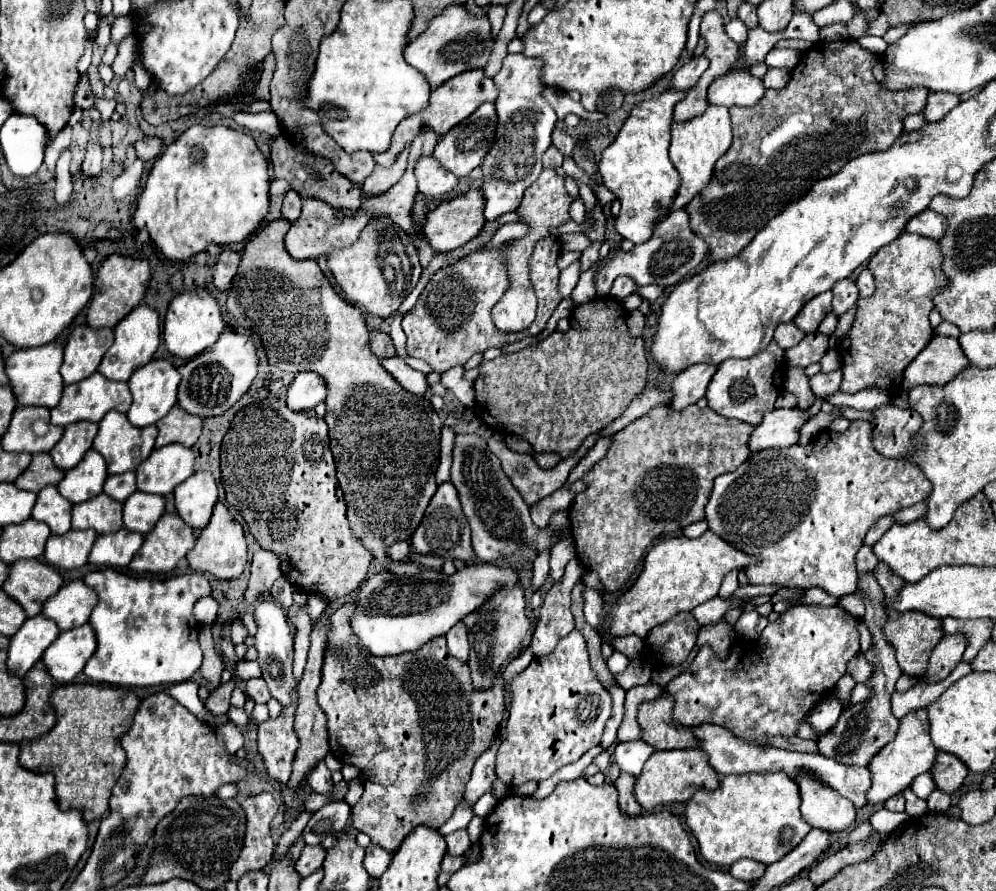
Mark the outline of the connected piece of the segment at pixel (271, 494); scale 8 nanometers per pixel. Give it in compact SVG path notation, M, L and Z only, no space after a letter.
M264 398L264 400L256 400L248 406L244 406L232 420L224 440L222 440L222 452L220 452L220 460L222 460L222 484L226 490L226 500L230 506L234 506L242 518L248 522L252 536L256 538L256 542L260 544L260 548L264 550L272 550L280 556L280 564L282 564L282 572L284 576L290 580L290 584L294 584L296 588L302 588L306 592L318 592L322 596L326 596L330 602L334 602L340 596L346 596L350 592L354 592L368 574L368 566L372 562L372 554L358 542L358 538L352 536L348 520L346 520L346 506L344 506L344 494L338 486L338 478L336 478L336 466L334 466L334 458L332 458L332 450L330 450L330 440L328 440L328 426L322 418L318 418L312 410L304 410L304 412L294 412L288 410L288 406L278 400L278 398Z

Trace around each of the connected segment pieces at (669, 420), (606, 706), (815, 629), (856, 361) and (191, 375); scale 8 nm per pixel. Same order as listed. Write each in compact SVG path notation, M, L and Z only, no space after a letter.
M658 404L612 438L606 456L582 476L586 490L576 494L568 510L570 534L576 544L578 560L598 574L604 590L620 590L634 572L644 550L656 538L680 532L688 524L704 520L704 506L712 492L714 478L736 470L746 460L748 434L752 434L752 430L752 424L728 420L710 408L700 410L696 404L682 412L672 410L670 404Z
M572 630L568 636L564 636L550 656L534 658L532 664L514 678L512 690L514 700L506 722L506 738L496 756L496 776L506 786L520 786L528 780L540 782L544 778L550 778L556 770L576 762L582 754L600 744L604 724L610 718L612 700L608 690L600 686L598 678L590 668L586 640L578 630Z
M820 604L794 606L780 614L776 622L770 622L764 628L760 640L752 646L754 650L750 650L748 654L746 650L736 650L742 648L742 642L738 646L732 646L734 650L730 650L730 656L724 662L718 660L710 648L700 648L686 672L682 672L666 686L666 690L670 690L676 700L674 718L676 722L686 726L700 726L704 722L718 724L732 730L732 734L736 736L760 744L766 744L766 736L792 736L796 734L798 722L804 720L814 702L824 700L826 692L830 694L838 678L846 672L846 662L860 650L858 640L858 618L844 608Z
M902 232L896 242L880 248L870 258L868 268L876 280L876 290L870 298L860 298L856 302L856 318L848 334L838 340L838 354L844 360L842 392L856 394L866 388L880 388L886 392L900 390L906 366L934 336L928 314L934 308L934 294L946 286L940 262L942 254L938 242L910 232Z
M226 328L212 348L206 348L202 354L178 368L182 376L182 382L178 386L178 406L188 414L196 414L200 418L224 414L250 388L256 378L256 366L258 356L252 338Z

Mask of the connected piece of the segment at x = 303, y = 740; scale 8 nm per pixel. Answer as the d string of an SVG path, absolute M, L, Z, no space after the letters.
M332 610L324 612L322 618L314 624L314 630L310 634L310 652L308 652L308 664L306 664L306 670L304 670L304 676L298 684L298 694L300 694L300 706L296 710L296 720L294 720L294 730L300 738L300 748L296 752L296 762L294 762L294 770L292 770L292 776L290 776L290 790L298 790L300 782L306 778L308 770L318 762L322 760L330 750L328 750L328 734L326 734L326 716L324 712L320 710L318 706L318 696L316 696L316 690L322 682L322 666L324 666L324 654L326 654L326 646L328 646L328 630L330 630L330 616L332 616Z

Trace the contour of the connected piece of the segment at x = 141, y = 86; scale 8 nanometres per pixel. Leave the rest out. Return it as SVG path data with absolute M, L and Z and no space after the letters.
M138 60L134 62L132 72L134 72L134 84L136 84L136 88L144 92L152 84L152 76L148 74L148 70L144 70L144 66Z

